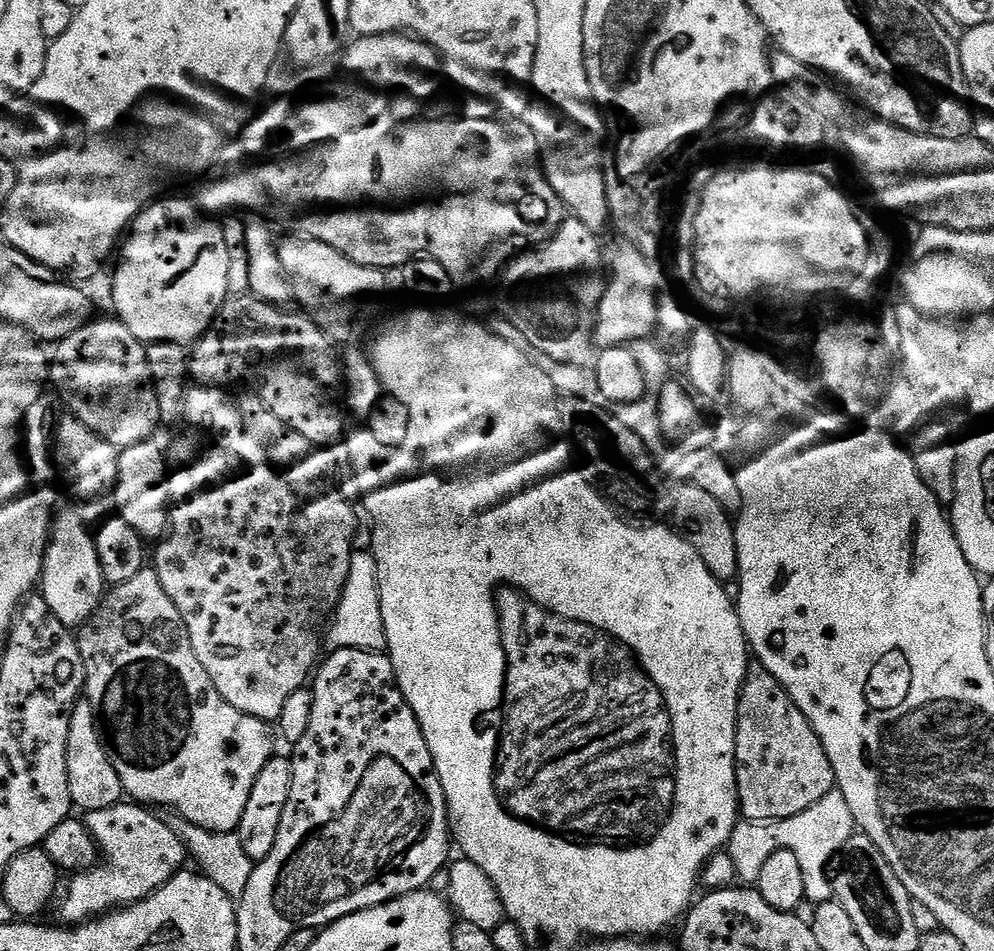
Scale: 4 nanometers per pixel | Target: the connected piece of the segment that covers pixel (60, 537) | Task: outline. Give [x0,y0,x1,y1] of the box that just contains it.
[39,519,106,630]

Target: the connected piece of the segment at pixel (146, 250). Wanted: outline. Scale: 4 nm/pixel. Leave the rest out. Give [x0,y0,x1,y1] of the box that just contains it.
[112,198,230,346]

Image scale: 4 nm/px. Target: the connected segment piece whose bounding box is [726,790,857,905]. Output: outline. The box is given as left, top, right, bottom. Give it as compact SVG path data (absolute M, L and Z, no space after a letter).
M834 790L826 794L826 798L818 798L810 810L802 810L802 814L794 818L767 822L741 819L730 834L726 855L733 870L744 879L741 881L752 886L758 874L762 874L762 862L766 862L770 854L780 852L783 848L790 850L802 865L805 897L815 905L826 904L834 896L834 884L830 872L829 876L827 872L828 863L843 853L846 842L856 831L856 819L854 814L850 814L850 805L840 791Z

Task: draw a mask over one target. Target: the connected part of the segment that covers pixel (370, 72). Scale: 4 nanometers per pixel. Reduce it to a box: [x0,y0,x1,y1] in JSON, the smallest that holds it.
[342,31,442,90]

